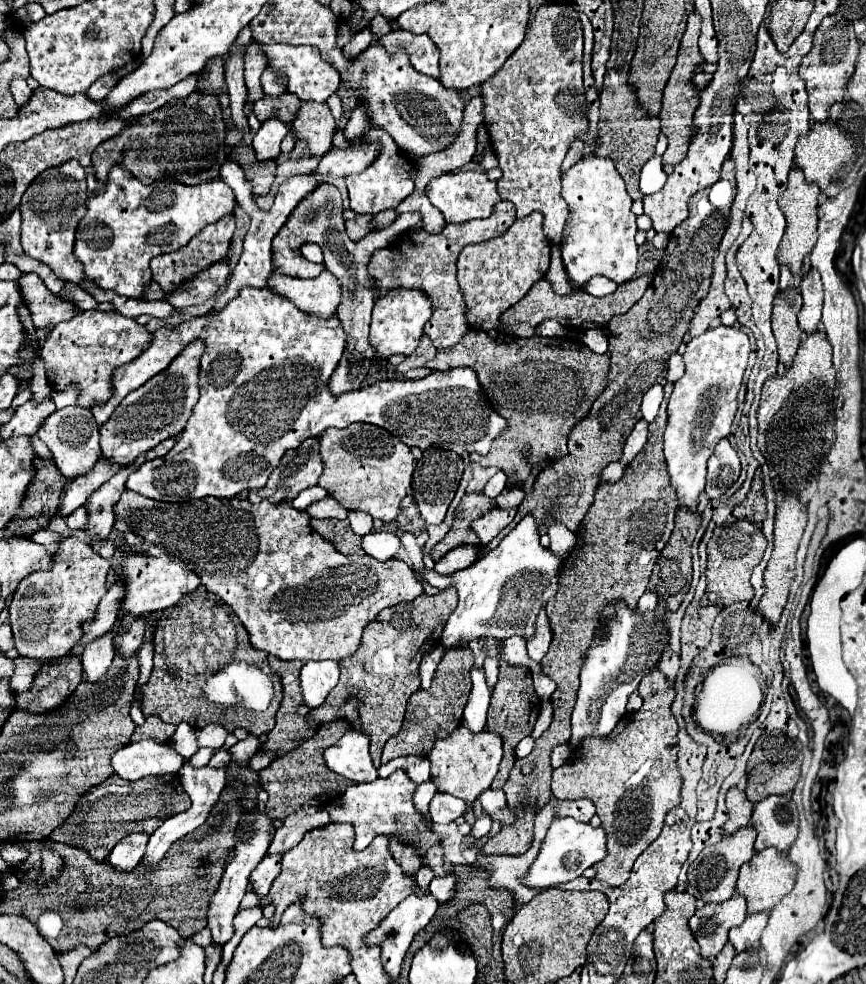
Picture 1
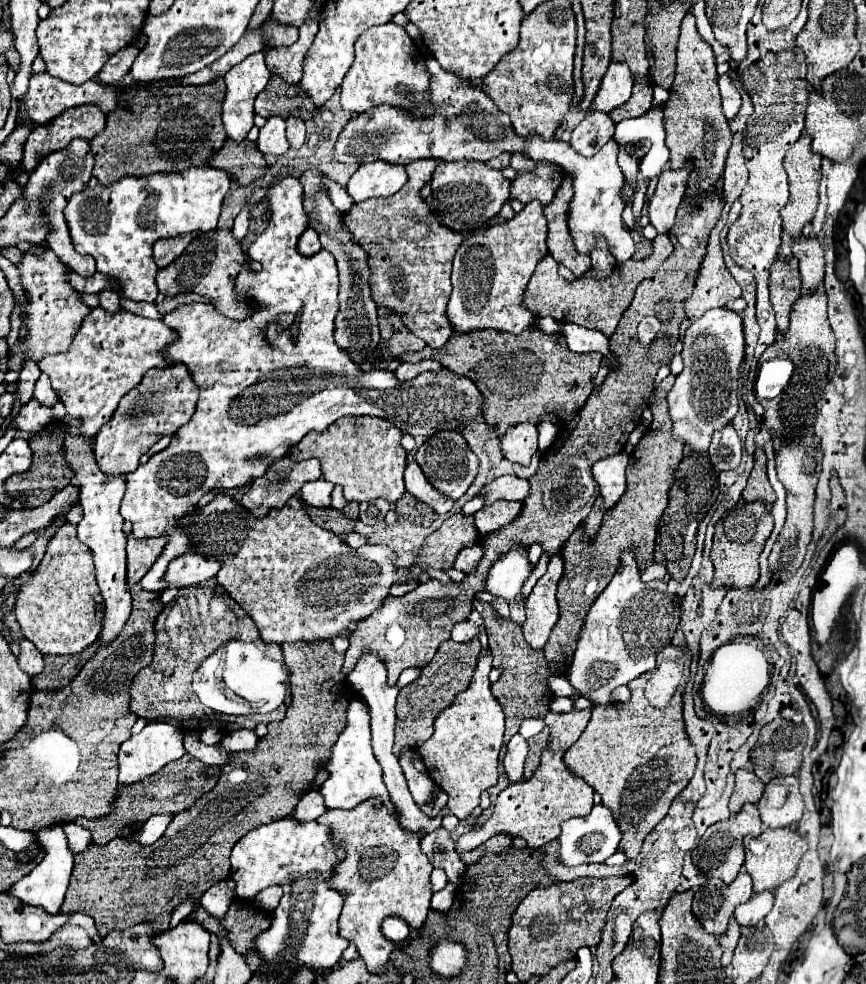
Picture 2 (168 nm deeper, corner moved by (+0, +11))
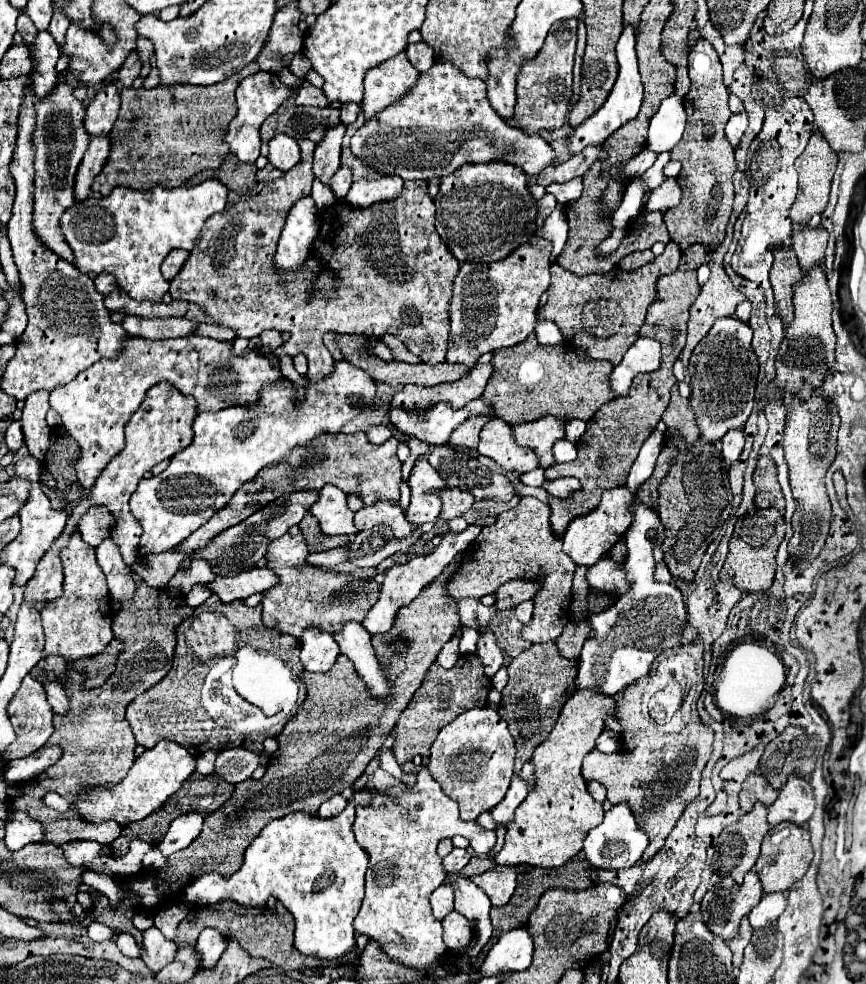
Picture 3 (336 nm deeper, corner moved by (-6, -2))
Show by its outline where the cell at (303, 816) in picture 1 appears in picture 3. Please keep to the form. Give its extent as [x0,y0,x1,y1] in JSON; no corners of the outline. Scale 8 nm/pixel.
[317,795,347,817]

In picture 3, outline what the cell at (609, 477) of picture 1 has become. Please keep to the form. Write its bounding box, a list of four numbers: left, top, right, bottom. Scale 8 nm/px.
[563,487,631,567]

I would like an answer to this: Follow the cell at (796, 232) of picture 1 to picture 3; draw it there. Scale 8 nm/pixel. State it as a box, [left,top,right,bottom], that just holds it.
[791,129,839,225]

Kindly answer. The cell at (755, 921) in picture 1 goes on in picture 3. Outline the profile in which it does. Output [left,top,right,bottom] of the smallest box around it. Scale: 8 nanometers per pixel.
[749,893,787,929]

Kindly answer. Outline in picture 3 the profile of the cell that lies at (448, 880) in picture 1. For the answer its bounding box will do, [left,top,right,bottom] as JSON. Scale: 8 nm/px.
[443,911,473,949]

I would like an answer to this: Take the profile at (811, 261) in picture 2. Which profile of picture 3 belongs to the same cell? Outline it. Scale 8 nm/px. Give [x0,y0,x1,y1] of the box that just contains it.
[793,225,829,271]

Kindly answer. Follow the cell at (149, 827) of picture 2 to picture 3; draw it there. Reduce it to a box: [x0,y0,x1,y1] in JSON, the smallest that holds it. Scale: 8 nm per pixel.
[157,813,205,857]

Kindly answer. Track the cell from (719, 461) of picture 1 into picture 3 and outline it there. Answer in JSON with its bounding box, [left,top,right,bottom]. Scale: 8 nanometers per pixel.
[721,429,745,463]

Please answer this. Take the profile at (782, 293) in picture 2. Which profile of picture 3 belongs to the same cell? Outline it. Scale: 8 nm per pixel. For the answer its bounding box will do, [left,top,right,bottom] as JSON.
[771,247,803,323]

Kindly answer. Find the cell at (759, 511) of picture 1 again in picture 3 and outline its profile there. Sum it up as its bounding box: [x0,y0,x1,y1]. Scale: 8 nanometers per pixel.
[753,455,785,511]

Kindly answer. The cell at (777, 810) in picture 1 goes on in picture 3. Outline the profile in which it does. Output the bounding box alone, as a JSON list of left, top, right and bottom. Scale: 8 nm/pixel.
[769,775,815,827]

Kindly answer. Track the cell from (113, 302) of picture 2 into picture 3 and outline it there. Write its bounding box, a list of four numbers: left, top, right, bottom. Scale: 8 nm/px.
[123,315,197,339]

